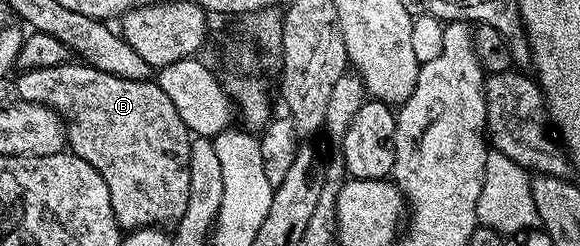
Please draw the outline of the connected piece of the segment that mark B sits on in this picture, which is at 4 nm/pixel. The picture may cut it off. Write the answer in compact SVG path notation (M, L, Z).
M84 62L47 66L43 70L21 72L16 77L17 92L27 102L36 102L55 110L65 122L68 151L83 158L107 182L111 210L117 227L122 230L173 226L187 210L191 190L189 145L191 133L176 113L175 105L152 79L128 80L107 74Z

